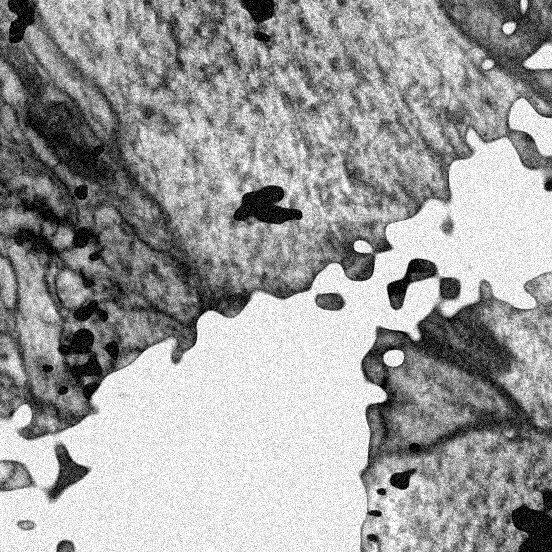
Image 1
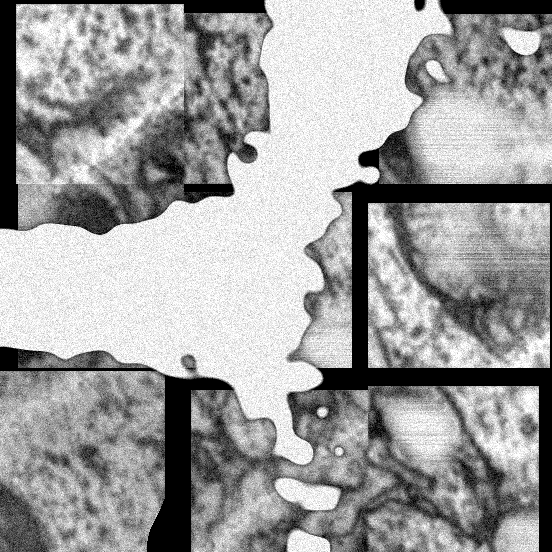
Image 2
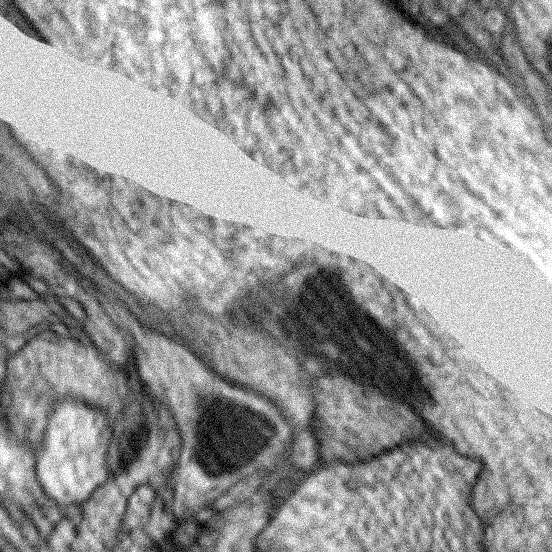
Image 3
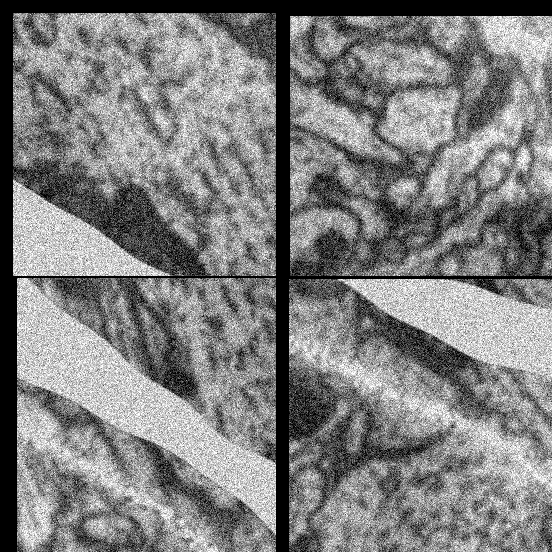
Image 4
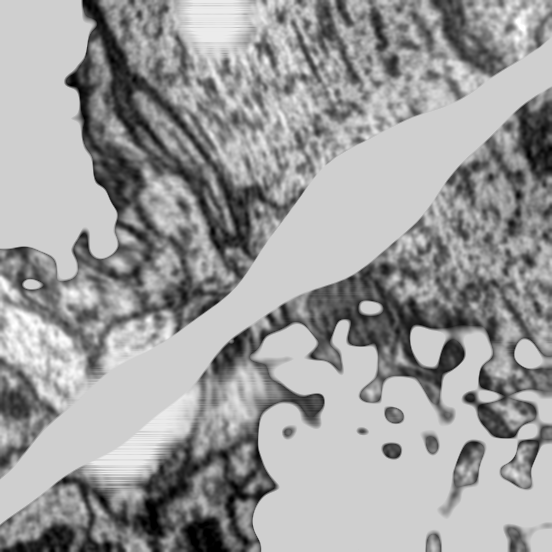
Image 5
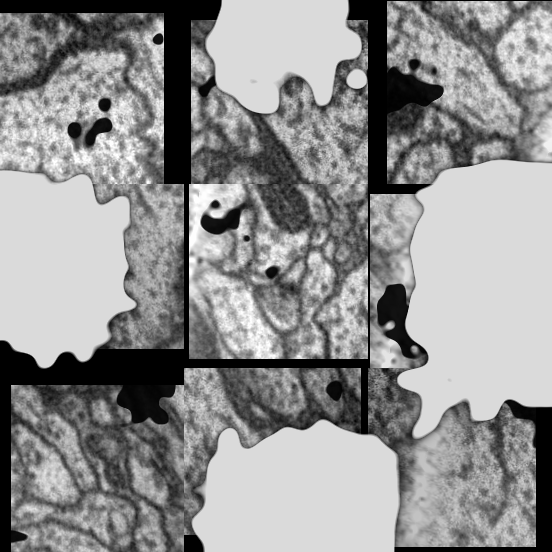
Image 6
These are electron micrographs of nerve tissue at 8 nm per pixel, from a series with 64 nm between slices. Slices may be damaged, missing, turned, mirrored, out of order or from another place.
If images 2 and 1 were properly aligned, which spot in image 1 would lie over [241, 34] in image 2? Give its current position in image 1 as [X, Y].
[293, 0]

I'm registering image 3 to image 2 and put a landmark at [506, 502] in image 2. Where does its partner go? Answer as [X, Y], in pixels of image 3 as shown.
[150, 330]

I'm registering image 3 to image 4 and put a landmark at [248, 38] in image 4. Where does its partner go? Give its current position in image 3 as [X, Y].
[440, 36]

